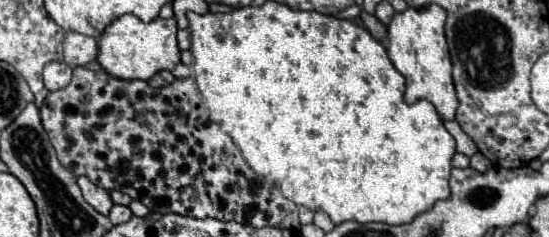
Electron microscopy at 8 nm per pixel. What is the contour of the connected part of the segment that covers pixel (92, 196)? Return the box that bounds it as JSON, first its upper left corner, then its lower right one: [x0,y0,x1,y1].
[77,177,113,215]

